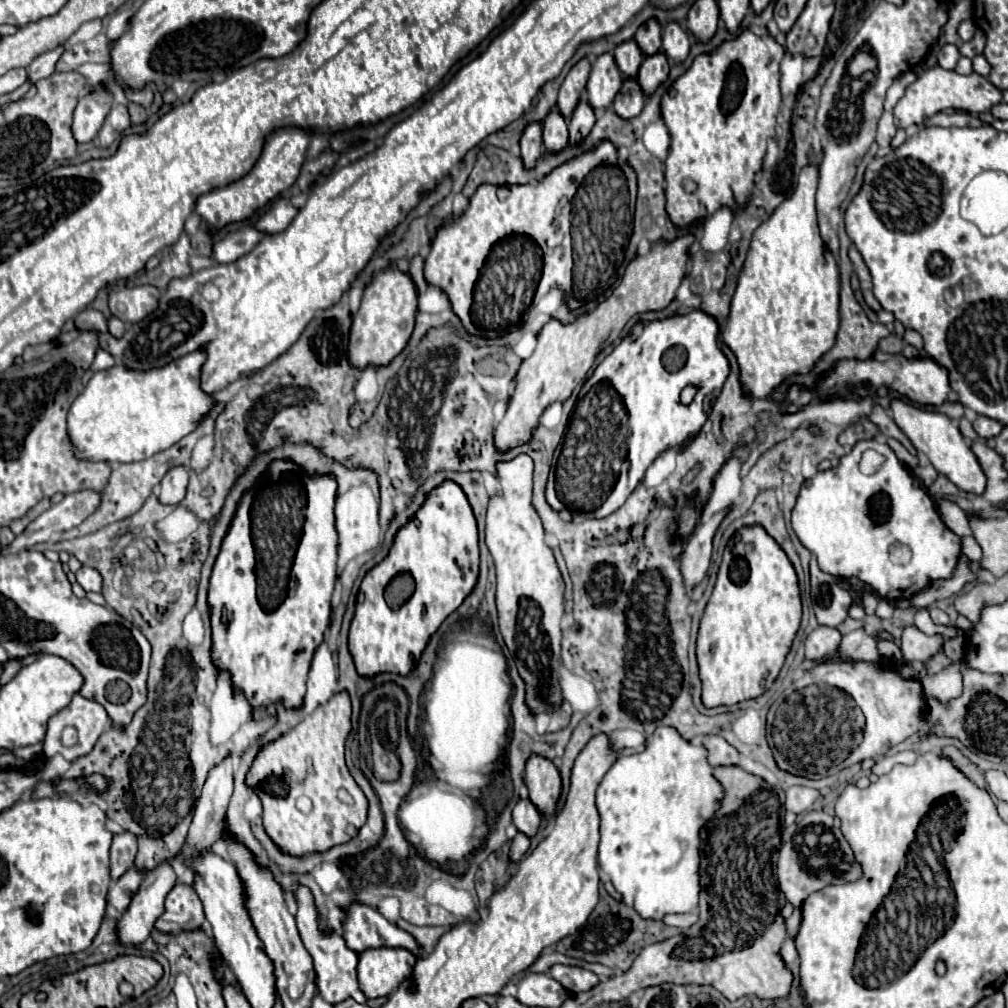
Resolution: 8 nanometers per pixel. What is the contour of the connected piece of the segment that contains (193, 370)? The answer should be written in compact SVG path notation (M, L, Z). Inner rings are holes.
M201 347L149 371L113 365L111 369L95 373L71 405L67 417L69 437L77 455L95 461L133 463L173 447L195 431L217 405L213 395L201 389L201 367L205 359L207 351Z

